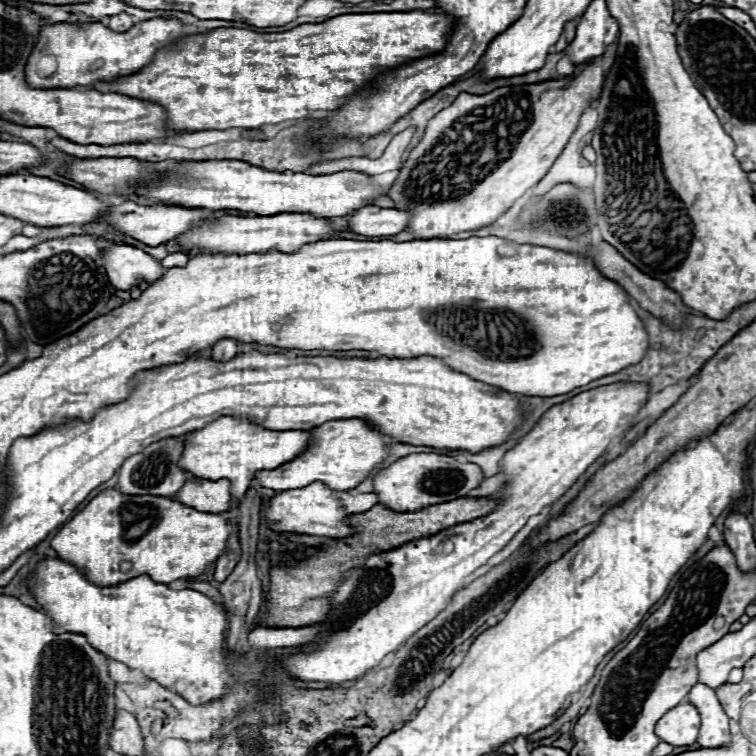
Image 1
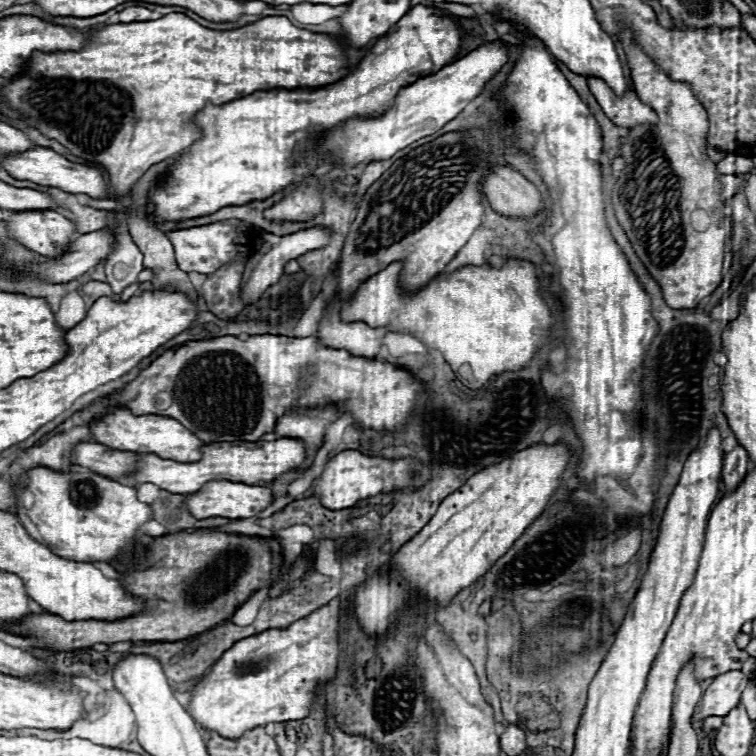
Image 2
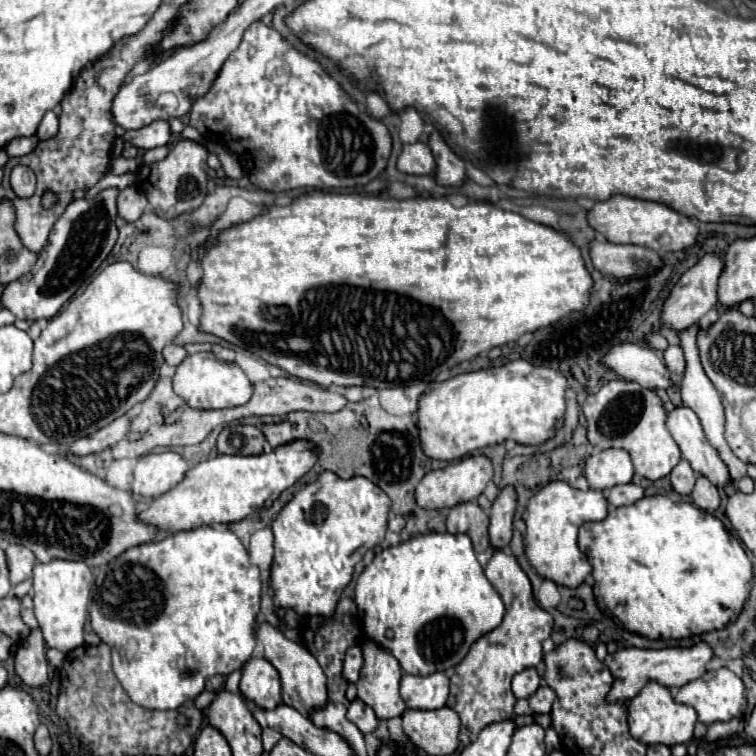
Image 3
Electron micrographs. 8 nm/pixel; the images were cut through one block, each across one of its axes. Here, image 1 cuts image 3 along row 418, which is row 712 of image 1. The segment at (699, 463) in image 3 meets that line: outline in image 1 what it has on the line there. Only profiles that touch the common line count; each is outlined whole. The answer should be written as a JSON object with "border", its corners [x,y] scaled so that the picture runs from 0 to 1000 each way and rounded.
{"border":[[[899,929],[894,937],[884,939],[868,958],[868,971],[876,981],[889,987],[913,987],[923,976],[926,944],[918,931]]]}

